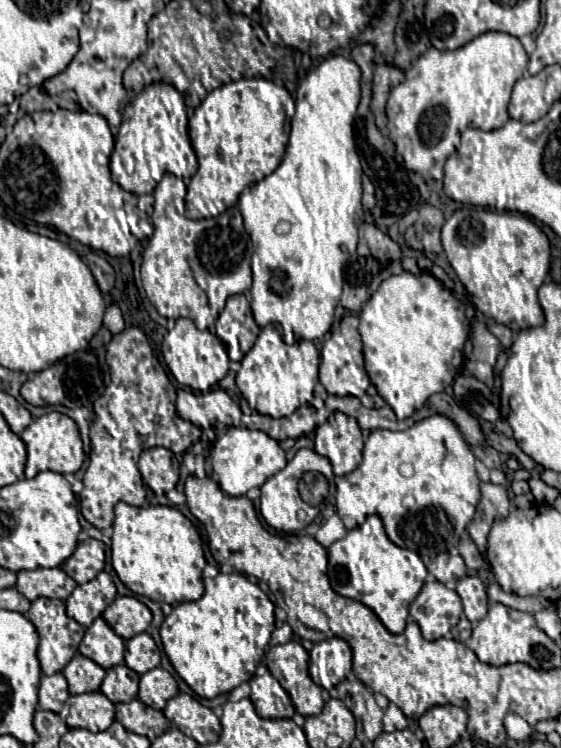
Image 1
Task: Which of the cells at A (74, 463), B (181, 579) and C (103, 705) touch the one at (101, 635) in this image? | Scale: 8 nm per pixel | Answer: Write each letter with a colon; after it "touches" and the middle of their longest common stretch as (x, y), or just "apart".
A: apart
B: apart
C: apart

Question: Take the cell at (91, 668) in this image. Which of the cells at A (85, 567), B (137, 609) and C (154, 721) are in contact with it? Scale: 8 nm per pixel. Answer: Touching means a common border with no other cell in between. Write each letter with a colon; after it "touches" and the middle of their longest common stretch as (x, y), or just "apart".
A: apart
B: apart
C: apart

